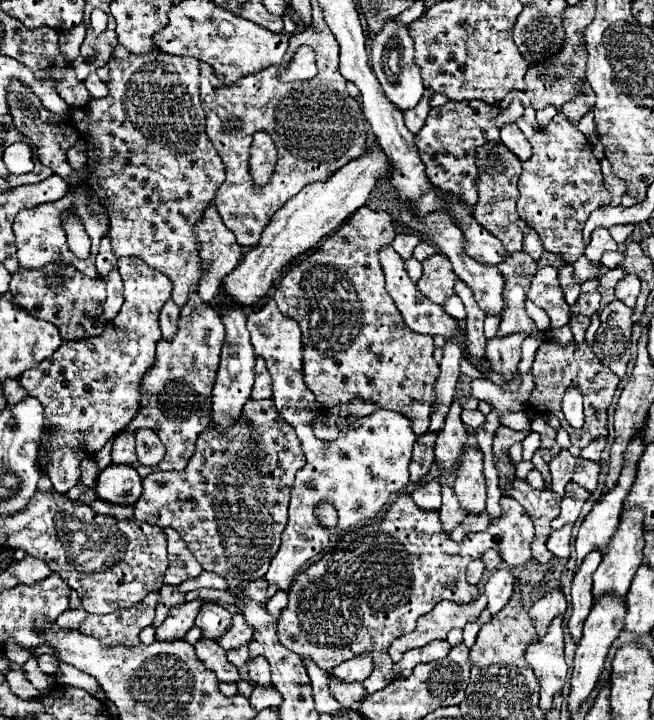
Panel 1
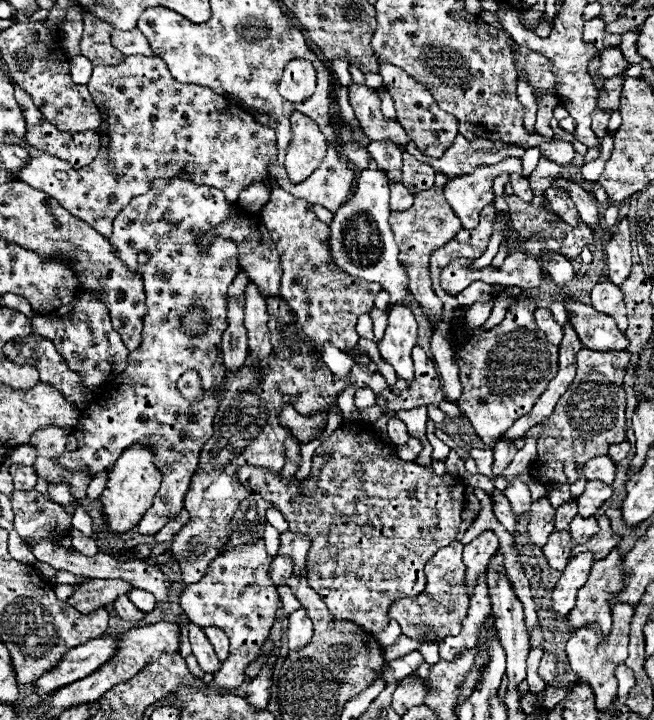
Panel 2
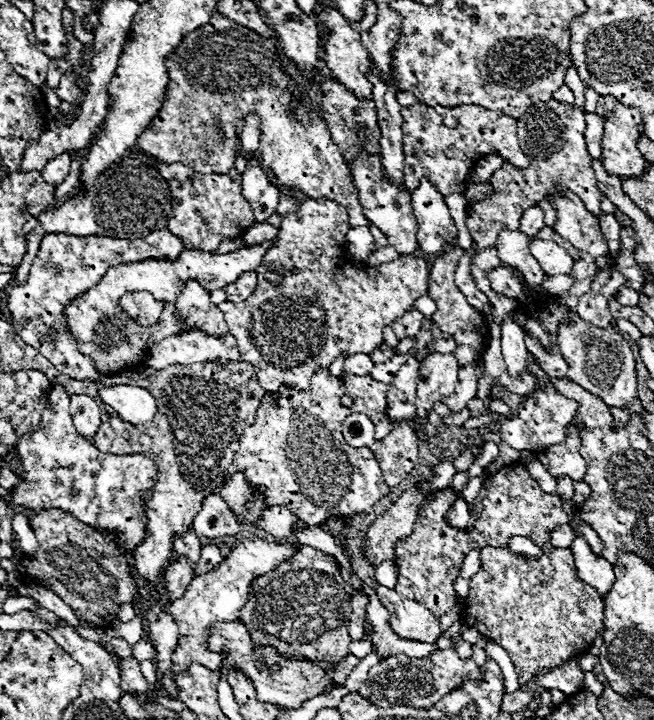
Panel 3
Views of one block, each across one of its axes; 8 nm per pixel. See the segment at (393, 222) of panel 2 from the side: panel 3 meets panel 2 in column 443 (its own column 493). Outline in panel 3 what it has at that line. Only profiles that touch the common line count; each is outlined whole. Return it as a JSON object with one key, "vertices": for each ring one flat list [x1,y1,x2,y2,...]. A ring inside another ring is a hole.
{"vertices":[[554,98,550,102,542,102,542,100,534,102,526,110,526,114,522,114,518,118,520,146,524,148,524,154,530,158,530,168,518,170,504,162,504,166,500,170,496,170,488,180,492,184,494,194,490,198,484,198,482,202,478,202,478,206,472,204,466,208,466,226,468,226,468,232,470,232,476,248,474,246,468,248,464,252,464,256,460,258,454,282,460,292,464,292,468,304,472,304,472,308,476,308,478,312,484,314,486,324,492,324,492,304,486,298,486,294,476,288,476,282,470,274,470,260,476,252,480,252,480,248,496,246,496,238,502,230,518,230,524,210,530,208,532,202,546,200,554,192,574,192,576,196,582,198,582,202,588,210,592,210,598,218,602,216,600,192,596,188,594,170,590,166,592,158,586,150,584,130,586,130,584,112,580,108,576,108,574,104,562,104]]}

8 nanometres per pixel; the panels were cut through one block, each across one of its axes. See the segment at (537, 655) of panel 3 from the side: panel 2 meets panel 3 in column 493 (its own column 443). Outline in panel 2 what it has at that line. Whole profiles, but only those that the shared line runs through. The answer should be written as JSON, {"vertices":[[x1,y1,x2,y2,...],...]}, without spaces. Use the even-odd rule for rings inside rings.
{"vertices":[[452,542,444,548,440,548,426,564,424,572,434,572,426,574,428,584,426,590,416,596,416,598,404,598,396,600,390,608,390,618,398,620,402,632,414,640,424,642,442,642,446,636,456,636,462,630,462,622,468,612,468,590,466,590,466,568,462,562,462,542]]}

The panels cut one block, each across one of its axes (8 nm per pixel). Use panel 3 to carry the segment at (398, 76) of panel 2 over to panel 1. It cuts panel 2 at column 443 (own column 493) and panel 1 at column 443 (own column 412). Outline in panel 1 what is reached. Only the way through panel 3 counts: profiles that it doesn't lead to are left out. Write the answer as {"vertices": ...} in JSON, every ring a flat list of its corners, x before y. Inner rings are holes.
{"vertices":[[514,99,509,109,488,106,480,100,448,102,444,106,432,108,424,128,414,136,414,144,420,150,420,158,432,184,446,192,456,192,464,204,474,206,478,202,476,180,480,174,476,166,476,148,480,148,480,144,484,146,486,142,498,142,500,128,519,119,524,109,519,99]]}

